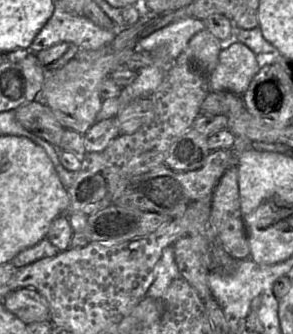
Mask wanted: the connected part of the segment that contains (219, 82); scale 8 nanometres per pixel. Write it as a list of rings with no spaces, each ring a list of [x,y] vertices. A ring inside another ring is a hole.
[[[240,42],[220,51],[218,64],[207,77],[210,90],[243,94],[259,70],[256,54]]]

